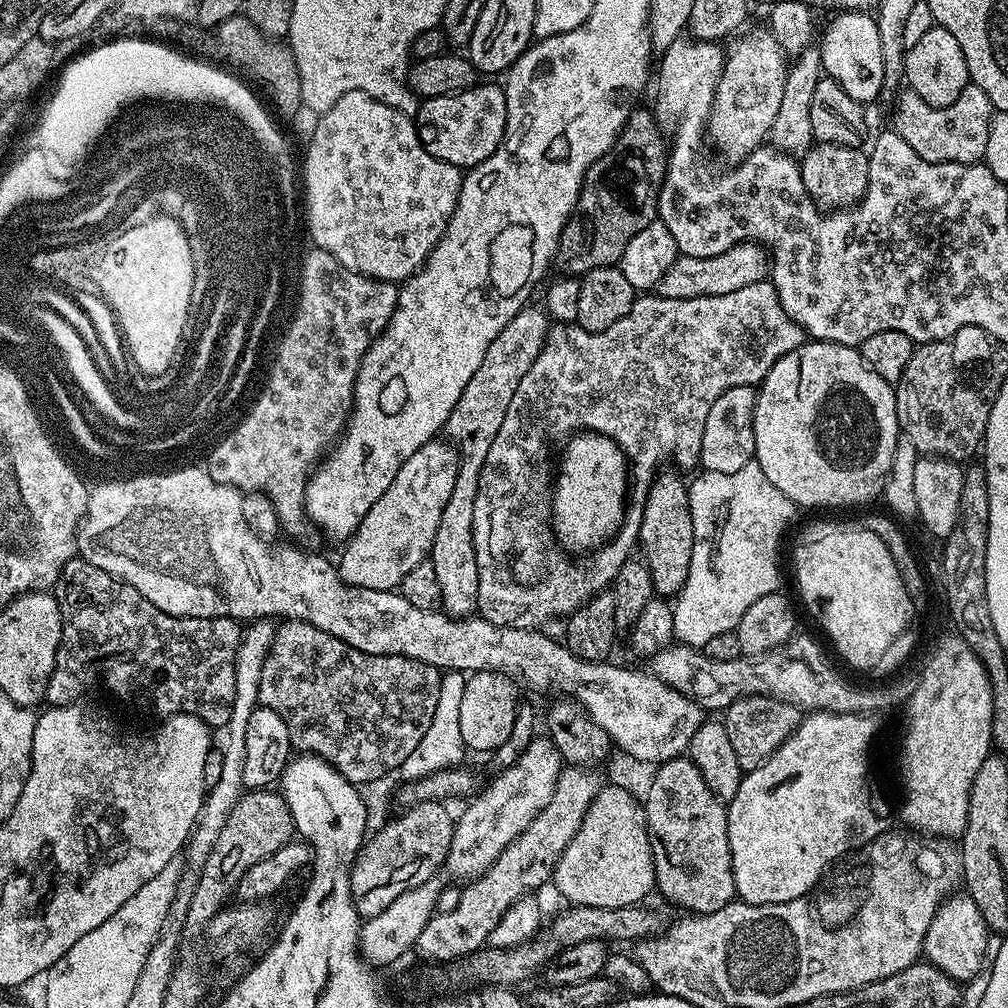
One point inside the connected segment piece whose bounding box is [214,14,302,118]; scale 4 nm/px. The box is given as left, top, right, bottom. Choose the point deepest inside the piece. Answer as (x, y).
(272, 60)

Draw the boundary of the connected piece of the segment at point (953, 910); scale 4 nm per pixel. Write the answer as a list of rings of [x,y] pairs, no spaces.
[[[967,894],[958,895],[949,895],[937,908],[924,939],[923,955],[927,963],[942,970],[950,979],[967,982],[985,971],[990,933],[976,903]]]

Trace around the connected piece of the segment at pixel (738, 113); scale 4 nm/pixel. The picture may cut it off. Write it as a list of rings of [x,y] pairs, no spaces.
[[[745,31],[731,41],[732,49],[730,47],[727,49],[724,69],[720,75],[720,81],[716,84],[712,113],[708,116],[707,139],[710,138],[716,143],[717,150],[722,155],[728,156],[729,165],[732,166],[743,162],[755,148],[761,147],[769,139],[774,126],[774,117],[778,114],[778,105],[782,103],[782,90],[786,86],[789,61],[776,39],[773,38],[771,31],[763,31]]]

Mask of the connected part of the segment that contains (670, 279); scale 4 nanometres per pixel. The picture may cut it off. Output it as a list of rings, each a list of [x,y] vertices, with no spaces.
[[[749,242],[736,244],[722,254],[714,254],[714,258],[690,258],[680,256],[670,266],[658,285],[659,295],[666,298],[689,300],[699,296],[721,296],[734,294],[734,290],[742,290],[744,286],[754,286],[758,282],[768,280],[770,276],[770,256],[759,243]]]

